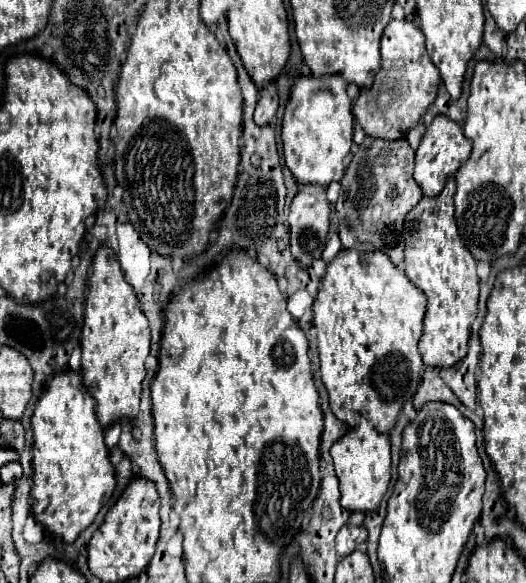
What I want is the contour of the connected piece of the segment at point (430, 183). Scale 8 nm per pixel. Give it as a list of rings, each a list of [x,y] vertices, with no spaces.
[[[437,116],[427,128],[415,154],[415,180],[421,186],[421,192],[425,196],[437,196],[443,190],[445,180],[449,176],[455,176],[455,172],[469,160],[469,156],[471,156],[471,140],[465,138],[461,126],[445,116]]]

